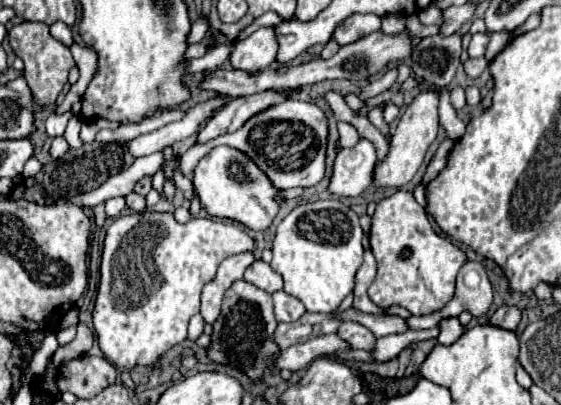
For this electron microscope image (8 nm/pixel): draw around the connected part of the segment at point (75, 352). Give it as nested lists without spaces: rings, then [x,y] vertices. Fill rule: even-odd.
[[[77,324],[77,336],[71,344],[61,346],[55,354],[53,354],[53,366],[61,368],[61,364],[67,364],[69,360],[81,358],[85,356],[93,346],[93,332],[85,326],[85,324]]]

